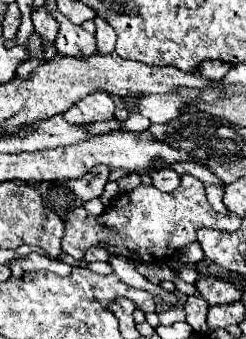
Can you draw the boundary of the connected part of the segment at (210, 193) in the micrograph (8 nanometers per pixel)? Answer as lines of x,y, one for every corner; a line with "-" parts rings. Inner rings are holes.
210,184
210,186
206,186
206,196
208,196
208,200
210,200
210,204
214,206
214,210
216,212
220,212
220,214
226,214
226,206
224,206
224,202
222,202
222,196
224,196
224,186
214,186
214,184

